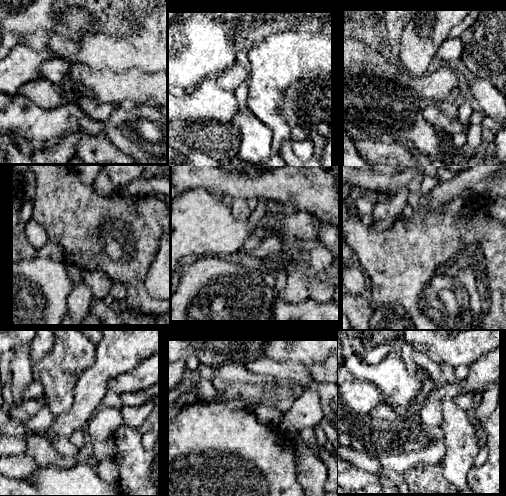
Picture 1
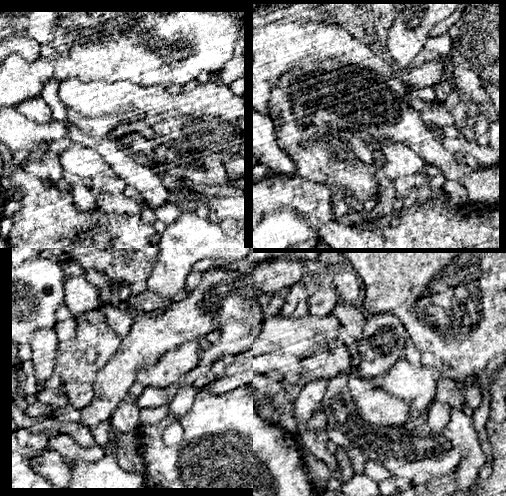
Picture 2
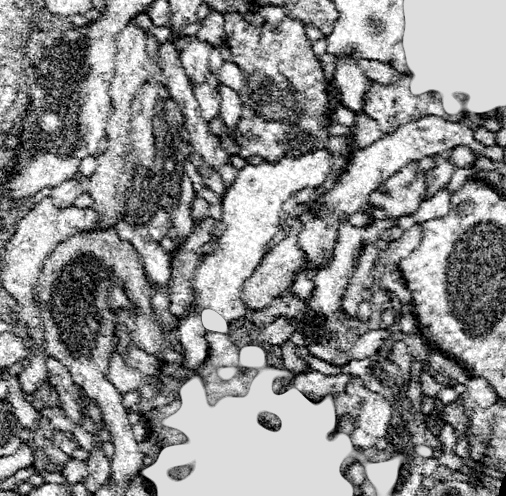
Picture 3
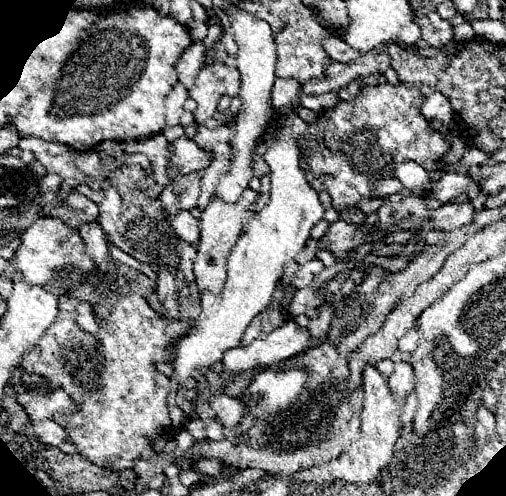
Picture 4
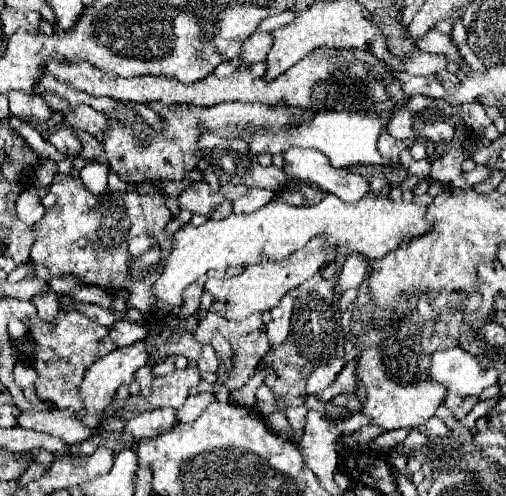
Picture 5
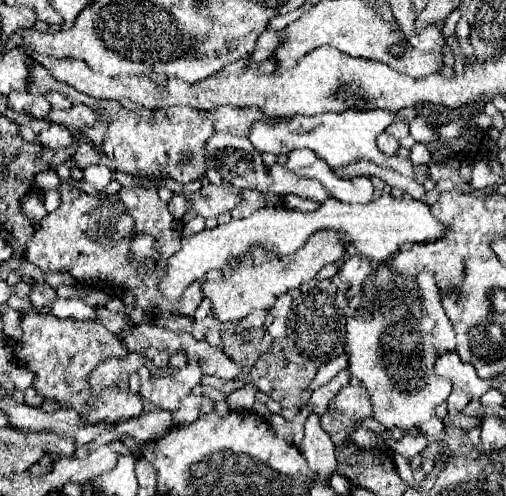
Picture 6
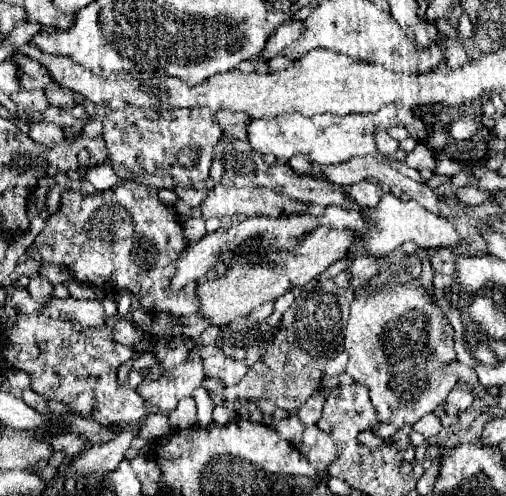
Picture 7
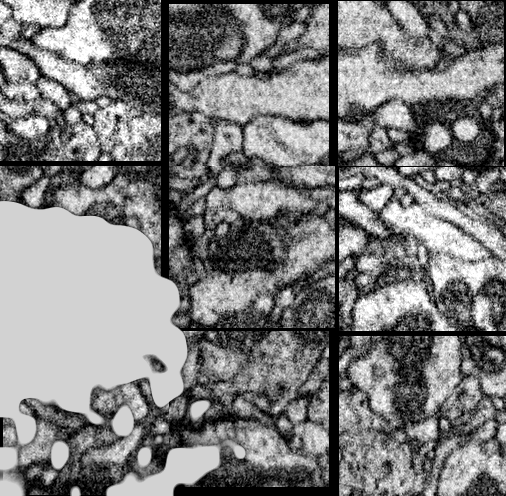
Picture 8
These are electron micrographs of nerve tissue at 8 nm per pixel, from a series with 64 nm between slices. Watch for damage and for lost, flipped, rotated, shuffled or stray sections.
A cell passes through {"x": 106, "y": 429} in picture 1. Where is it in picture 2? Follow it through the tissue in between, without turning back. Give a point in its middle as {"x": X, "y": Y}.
{"x": 127, "y": 418}

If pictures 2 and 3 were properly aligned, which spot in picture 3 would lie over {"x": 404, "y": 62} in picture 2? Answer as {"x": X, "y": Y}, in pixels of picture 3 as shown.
{"x": 28, "y": 353}

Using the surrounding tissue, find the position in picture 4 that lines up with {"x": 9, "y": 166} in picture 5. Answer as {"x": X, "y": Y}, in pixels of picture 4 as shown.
{"x": 478, "y": 123}

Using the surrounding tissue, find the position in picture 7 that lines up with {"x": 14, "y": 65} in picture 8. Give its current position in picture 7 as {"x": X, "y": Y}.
{"x": 23, "y": 70}

